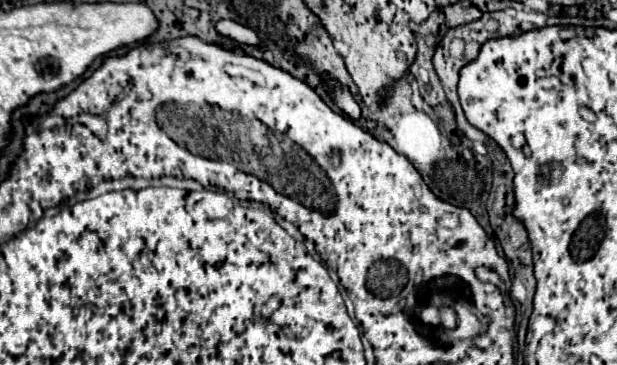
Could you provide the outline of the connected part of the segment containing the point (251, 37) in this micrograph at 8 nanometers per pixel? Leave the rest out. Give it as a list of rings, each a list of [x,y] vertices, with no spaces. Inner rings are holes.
[[[222,19],[222,21],[218,21],[218,23],[216,23],[216,31],[218,31],[218,35],[230,39],[232,43],[262,47],[262,37],[258,35],[258,31],[254,31],[252,27],[242,25],[242,23],[236,23],[236,21],[232,21],[232,19]]]

